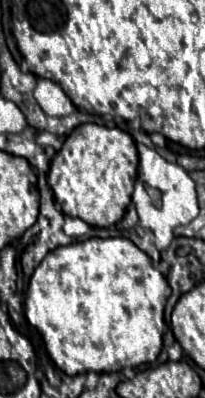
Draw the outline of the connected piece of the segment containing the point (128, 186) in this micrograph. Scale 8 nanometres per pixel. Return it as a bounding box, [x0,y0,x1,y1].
[48,123,138,227]

